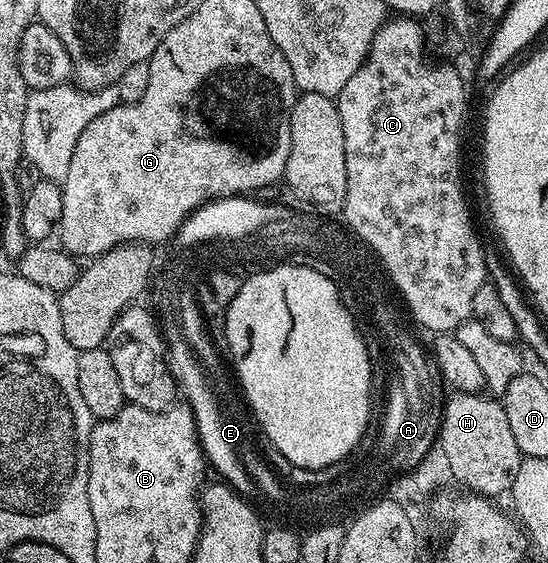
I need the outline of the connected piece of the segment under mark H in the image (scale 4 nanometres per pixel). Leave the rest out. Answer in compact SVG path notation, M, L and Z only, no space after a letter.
M467 391L451 394L442 408L440 432L441 458L450 466L451 476L463 483L467 492L498 497L511 490L524 461L512 437L508 415L497 398L486 393L473 395Z

